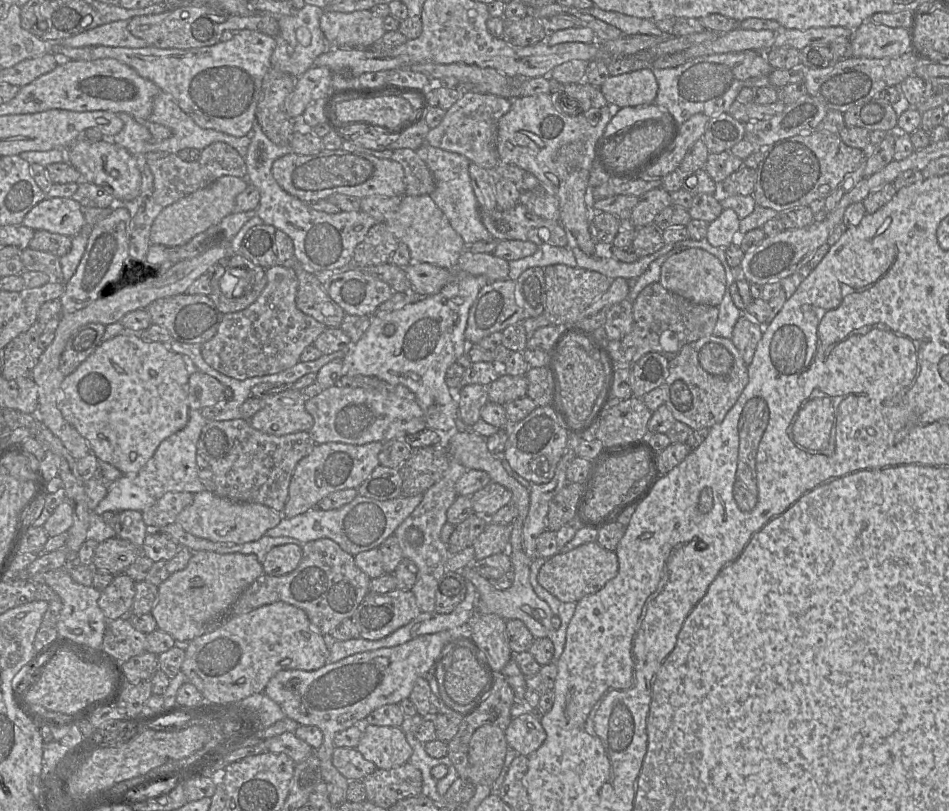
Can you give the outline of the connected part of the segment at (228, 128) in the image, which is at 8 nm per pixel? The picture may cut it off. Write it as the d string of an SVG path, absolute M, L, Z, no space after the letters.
M254 30L233 32L233 37L226 42L220 41L200 48L54 46L49 53L54 53L60 60L118 60L155 83L163 92L172 95L179 107L201 128L243 137L253 128L262 83L272 68L271 56L276 41L275 38Z

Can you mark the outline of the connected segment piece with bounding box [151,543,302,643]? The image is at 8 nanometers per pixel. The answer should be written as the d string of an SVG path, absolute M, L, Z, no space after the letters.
M284 544L273 547L265 556L263 563L258 562L254 554L216 553L200 550L194 552L183 570L170 575L158 586L156 603L151 610L157 628L170 634L178 643L189 643L196 637L212 631L229 616L230 608L238 597L263 573L270 576L282 576L295 570L302 559L302 548L297 544Z

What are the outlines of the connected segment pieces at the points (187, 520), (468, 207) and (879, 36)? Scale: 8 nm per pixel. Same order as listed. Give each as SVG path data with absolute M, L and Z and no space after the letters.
M204 490L194 494L193 502L178 514L175 523L199 538L244 544L259 540L267 530L276 527L282 517L281 513L263 504L235 502Z
M426 142L416 150L416 153L426 163L435 180L435 190L430 194L431 199L443 211L465 244L490 240L492 236L481 222L479 205L471 187L470 161L461 154L435 148Z
M866 21L852 31L852 57L898 57L911 50L911 30Z

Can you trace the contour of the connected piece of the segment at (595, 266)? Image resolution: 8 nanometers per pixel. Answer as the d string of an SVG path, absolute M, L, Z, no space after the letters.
M572 245L572 251L579 268L599 272L610 280L624 278L635 281L653 261L662 256L661 248L650 255L638 258L633 263L625 263L608 254L607 249L603 254L587 255L580 248Z

